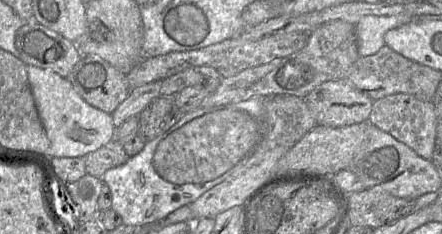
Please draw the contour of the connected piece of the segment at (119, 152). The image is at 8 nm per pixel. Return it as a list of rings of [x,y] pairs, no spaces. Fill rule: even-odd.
[[[115,139],[83,157],[86,172],[100,180],[109,169],[123,165],[129,156]]]

